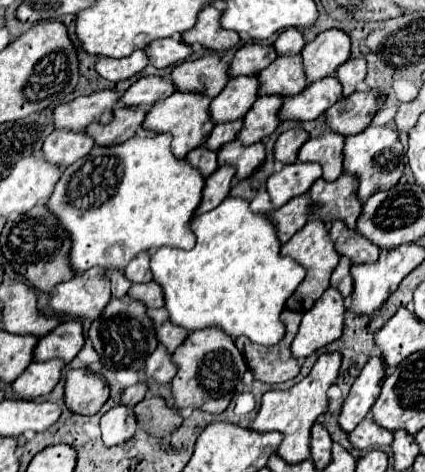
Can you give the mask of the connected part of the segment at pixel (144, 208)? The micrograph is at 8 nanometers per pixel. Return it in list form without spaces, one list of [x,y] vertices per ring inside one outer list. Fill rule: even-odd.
[[[158,133],[112,147],[94,145],[84,159],[64,169],[46,205],[70,231],[70,263],[76,273],[94,265],[124,269],[144,249],[194,247],[190,221],[206,179],[186,159],[174,157],[170,139],[170,133]]]

